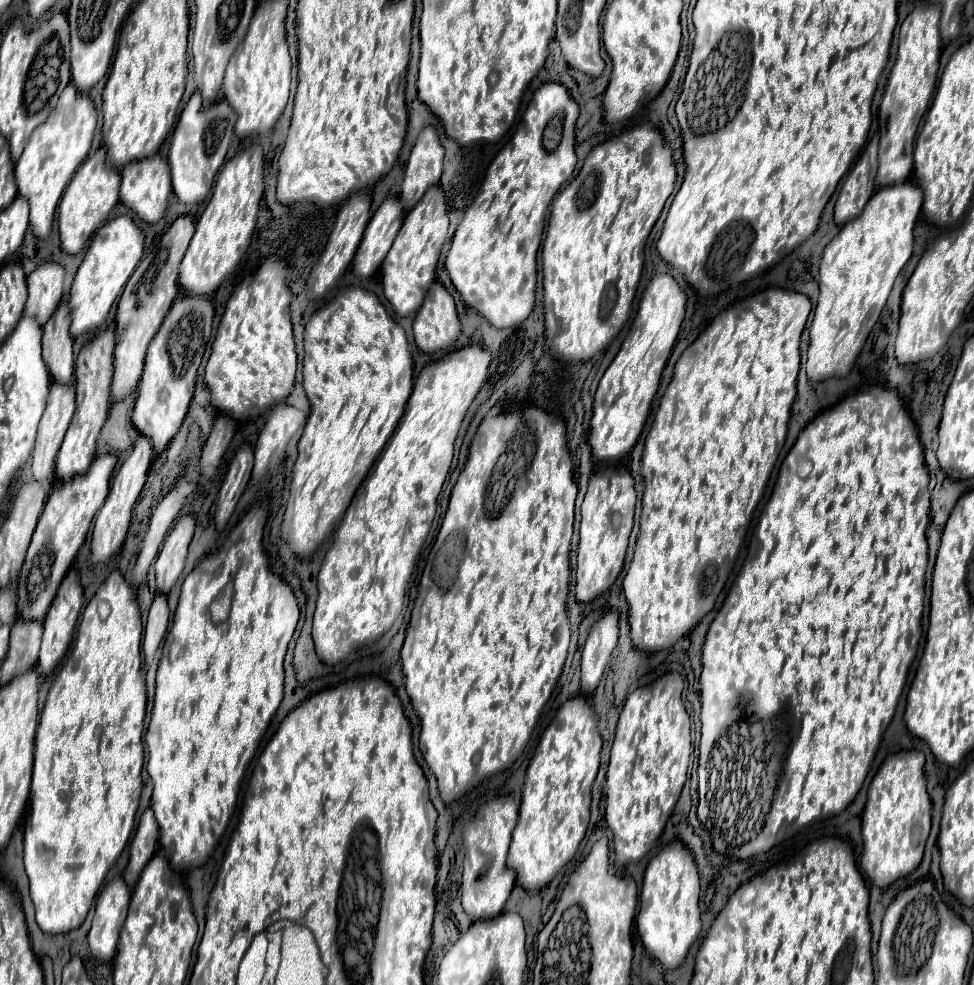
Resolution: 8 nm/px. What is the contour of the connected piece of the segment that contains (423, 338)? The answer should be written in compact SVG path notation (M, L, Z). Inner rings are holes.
M433 283L413 321L415 345L425 353L447 349L459 337L455 301L441 283Z

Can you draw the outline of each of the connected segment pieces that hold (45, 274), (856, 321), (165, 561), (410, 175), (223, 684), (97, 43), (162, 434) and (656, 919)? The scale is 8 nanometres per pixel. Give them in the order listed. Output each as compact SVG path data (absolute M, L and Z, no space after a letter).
M53 261L39 265L27 277L29 299L25 305L25 315L35 317L39 325L45 325L45 321L51 317L63 297L63 277L65 271L61 265Z
M905 181L897 185L881 187L865 205L863 213L849 223L833 237L833 241L825 247L821 269L819 269L819 301L815 307L815 319L809 329L809 353L807 353L807 377L811 381L823 381L833 375L847 375L853 367L869 331L877 323L885 301L891 293L891 287L905 267L913 253L913 227L921 209L923 197L921 187L915 181Z
M183 515L177 519L169 535L165 537L163 549L155 561L155 575L157 575L157 589L161 593L169 593L177 577L183 573L187 547L195 531L195 517Z
M423 127L405 165L405 177L401 185L401 203L405 211L411 211L415 207L415 203L423 197L427 187L439 183L443 155L445 149L439 143L435 127Z
M253 551L253 567L241 563L237 571L237 563L239 559L225 559L223 563L227 571L223 579L227 579L233 591L231 611L225 623L213 623L209 615L209 605L217 593L205 589L213 581L205 573L207 567L199 561L185 577L157 669L155 705L145 737L149 751L147 773L153 781L151 807L159 823L159 847L173 869L203 865L214 850L234 811L245 769L283 699L283 659L299 619L297 599L291 587L270 570L265 551L264 554Z
M109 13L109 17L101 23L101 33L95 41L83 43L79 35L73 35L71 41L71 83L81 89L89 91L93 85L99 83L99 79L107 73L117 31L121 27L125 17L121 13Z
M177 297L173 301L157 337L149 343L145 369L139 381L139 395L133 409L133 425L141 435L147 435L153 443L155 453L161 453L173 435L179 431L181 421L185 419L187 407L195 389L197 367L203 359L205 343L211 337L213 323L213 303L207 297Z
M671 841L649 861L643 875L639 913L635 921L647 953L667 969L675 969L683 963L689 947L701 933L701 911L697 865L693 853L681 841Z

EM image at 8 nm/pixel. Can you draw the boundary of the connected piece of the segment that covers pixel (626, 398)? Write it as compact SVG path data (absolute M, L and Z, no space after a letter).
M669 273L655 275L649 281L647 289L643 291L631 329L617 357L613 359L613 363L601 377L595 399L593 399L589 445L597 461L621 459L637 443L643 431L645 419L649 415L651 401L659 389L663 367L675 345L679 327L685 315L685 301L687 301L685 293L681 291L677 281Z

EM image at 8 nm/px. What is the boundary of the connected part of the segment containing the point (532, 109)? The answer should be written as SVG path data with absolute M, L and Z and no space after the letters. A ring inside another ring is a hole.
M545 83L535 93L523 113L522 127L517 127L511 140L497 154L487 169L479 195L465 211L459 223L451 249L445 259L445 269L461 293L463 301L481 313L493 327L507 329L523 323L535 305L537 283L537 249L543 237L543 223L547 207L561 189L561 185L573 175L577 165L575 155L575 121L579 117L579 105L571 99L569 91L561 83Z

